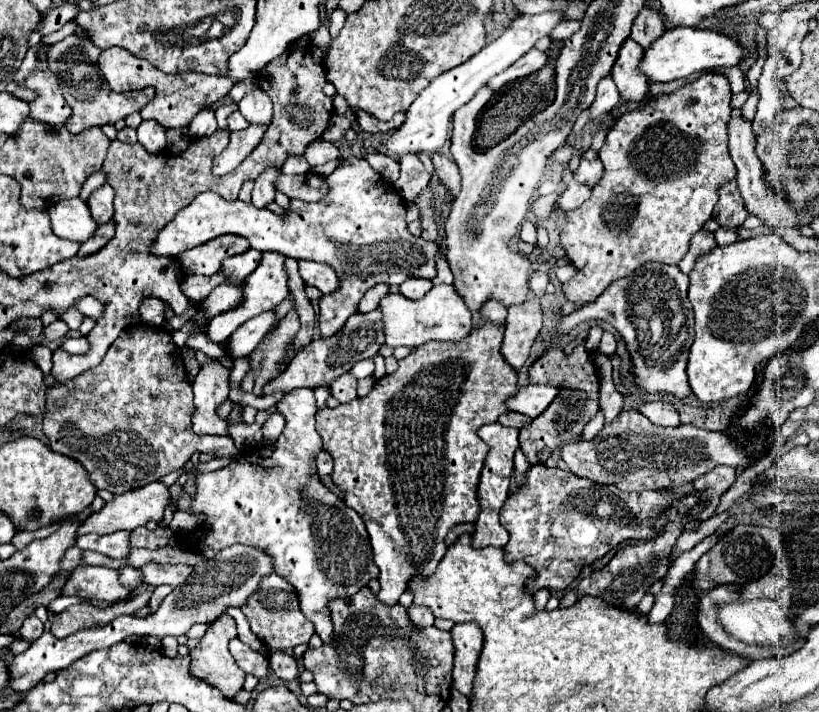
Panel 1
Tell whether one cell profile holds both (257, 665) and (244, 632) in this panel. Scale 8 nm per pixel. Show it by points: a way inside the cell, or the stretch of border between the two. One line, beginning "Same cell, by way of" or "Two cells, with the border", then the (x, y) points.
Two cells, with the border (237, 636), (243, 643), (255, 649), (255, 651), (266, 654)

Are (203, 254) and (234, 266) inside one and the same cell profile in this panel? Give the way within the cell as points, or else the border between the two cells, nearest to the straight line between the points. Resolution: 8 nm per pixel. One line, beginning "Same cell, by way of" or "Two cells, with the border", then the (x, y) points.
Two cells, with the border (219, 272), (222, 262), (226, 260), (227, 257), (240, 255), (241, 253), (247, 252), (250, 248)

